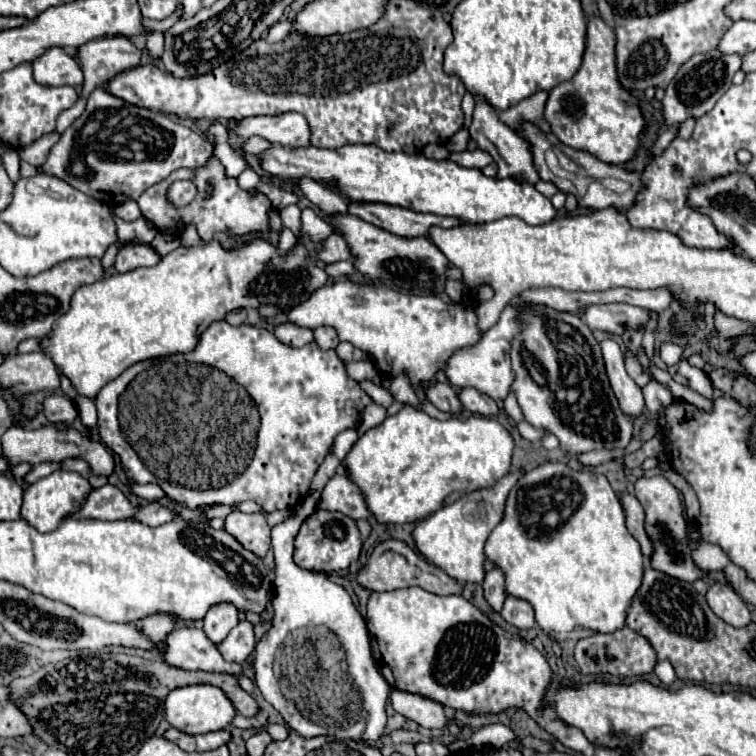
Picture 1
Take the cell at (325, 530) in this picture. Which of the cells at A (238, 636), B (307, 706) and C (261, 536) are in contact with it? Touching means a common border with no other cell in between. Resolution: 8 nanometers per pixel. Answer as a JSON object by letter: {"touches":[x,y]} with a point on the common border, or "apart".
{"A":"apart","B":{"touches":[292,550]},"C":"apart"}

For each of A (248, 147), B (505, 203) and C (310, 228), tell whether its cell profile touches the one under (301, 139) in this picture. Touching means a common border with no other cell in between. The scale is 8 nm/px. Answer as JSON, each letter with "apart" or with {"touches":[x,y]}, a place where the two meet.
{"A":{"touches":[261,137]},"B":{"touches":[292,147]},"C":"apart"}

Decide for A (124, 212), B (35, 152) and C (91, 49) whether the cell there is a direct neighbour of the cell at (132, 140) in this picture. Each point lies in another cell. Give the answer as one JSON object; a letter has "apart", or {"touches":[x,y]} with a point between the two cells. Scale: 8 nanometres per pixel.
{"A":{"touches":[126,201]},"B":{"touches":[49,151]},"C":{"touches":[85,107]}}

